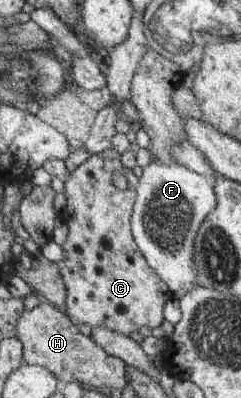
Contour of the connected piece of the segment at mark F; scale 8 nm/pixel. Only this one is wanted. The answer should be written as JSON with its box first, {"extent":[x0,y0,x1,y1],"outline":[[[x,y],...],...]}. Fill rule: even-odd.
{"extent":[131,160,217,296],"outline":[[[152,160],[143,173],[137,185],[131,232],[146,261],[160,276],[160,281],[168,286],[173,296],[181,296],[200,286],[197,285],[193,251],[200,224],[217,204],[213,181],[180,163],[164,165],[156,160]]]}

